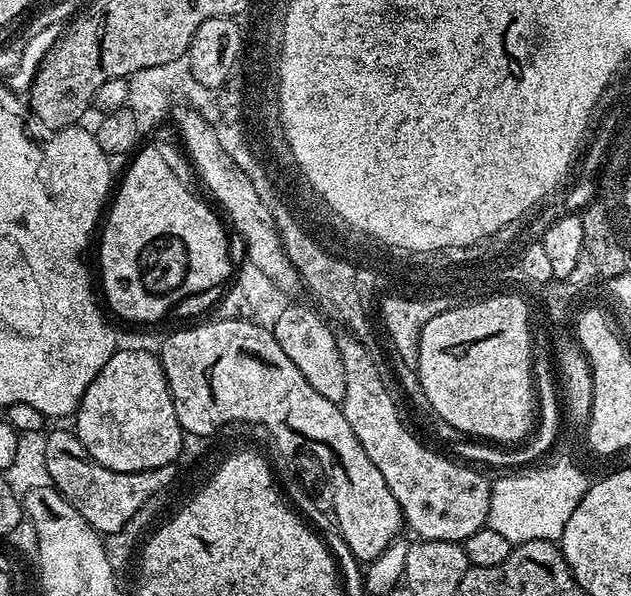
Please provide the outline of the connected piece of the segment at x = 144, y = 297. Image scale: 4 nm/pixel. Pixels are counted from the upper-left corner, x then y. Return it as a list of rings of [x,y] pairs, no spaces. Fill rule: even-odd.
[[[143,150],[132,155],[133,163],[121,187],[118,190],[116,187],[112,195],[100,231],[101,286],[110,308],[129,322],[157,322],[164,314],[166,317],[179,300],[195,296],[195,292],[207,292],[207,288],[225,286],[230,281],[229,242],[220,224],[213,222],[214,207],[204,206],[197,198],[189,198],[188,188],[181,183],[179,175],[173,174],[168,160],[159,151]]]

